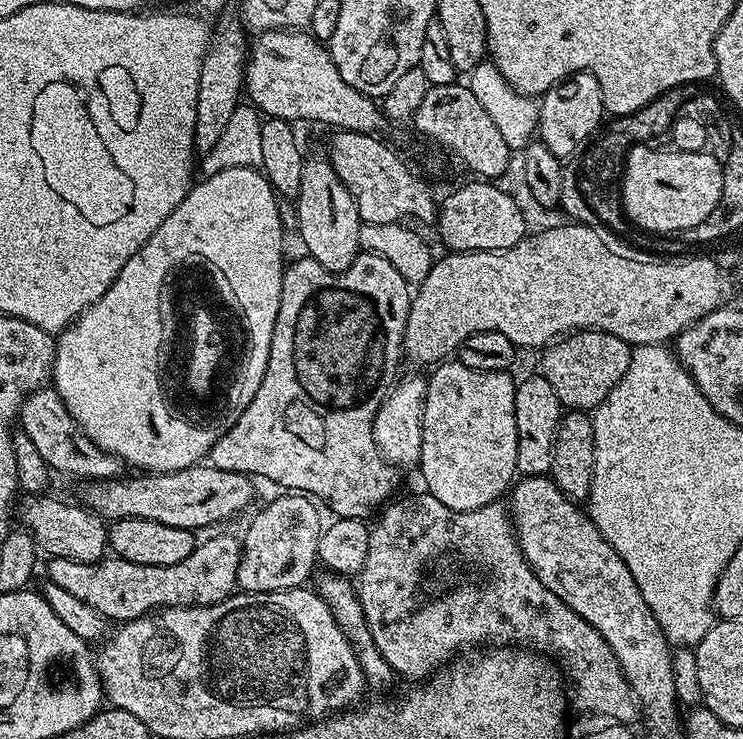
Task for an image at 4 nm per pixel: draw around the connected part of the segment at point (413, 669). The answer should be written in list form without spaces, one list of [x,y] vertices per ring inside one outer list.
[[[421,494],[421,496],[408,496],[405,500],[393,499],[375,517],[375,520],[376,525],[373,523],[368,530],[366,562],[358,573],[355,585],[362,602],[362,614],[366,614],[366,626],[370,626],[370,638],[374,638],[374,646],[378,646],[378,654],[382,654],[382,658],[386,658],[386,662],[393,668],[397,677],[405,676],[406,679],[412,680],[408,682],[424,682],[433,673],[439,673],[457,654],[463,653],[465,650],[476,650],[481,646],[519,646],[525,650],[534,646],[537,653],[547,654],[556,662],[560,660],[561,666],[559,665],[559,667],[570,685],[571,699],[572,696],[576,699],[576,704],[582,711],[593,712],[596,716],[609,716],[607,719],[612,722],[632,722],[628,720],[637,719],[636,697],[632,694],[628,679],[624,677],[624,671],[614,650],[606,644],[606,638],[594,626],[590,626],[590,622],[586,622],[578,614],[574,614],[574,610],[570,610],[570,606],[566,606],[566,602],[562,602],[562,598],[558,598],[558,594],[554,594],[554,590],[544,588],[542,582],[534,574],[534,570],[528,565],[528,559],[524,556],[524,551],[521,550],[520,544],[516,540],[509,509],[503,503],[487,504],[478,510],[459,512],[450,510],[450,506],[442,506],[442,502],[438,502],[438,498]]]

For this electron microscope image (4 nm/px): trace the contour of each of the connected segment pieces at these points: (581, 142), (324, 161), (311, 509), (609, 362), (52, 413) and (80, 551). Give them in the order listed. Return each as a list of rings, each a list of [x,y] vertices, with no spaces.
[[[575,72],[544,93],[540,100],[538,138],[556,156],[575,157],[595,137],[605,116],[598,78],[594,78],[589,72]]]
[[[323,155],[316,156],[313,160],[305,159],[301,188],[295,196],[294,205],[296,205],[296,220],[300,223],[300,240],[304,243],[303,251],[312,259],[317,260],[326,270],[331,272],[346,270],[350,266],[350,262],[354,262],[354,258],[359,256],[362,251],[360,247],[362,221],[350,190],[346,190],[346,186],[338,178],[338,174],[334,174],[331,161]]]
[[[280,495],[284,496],[270,501],[249,522],[248,529],[242,535],[236,579],[241,592],[281,592],[287,588],[299,588],[309,583],[308,575],[312,567],[317,567],[318,542],[322,531],[321,509],[307,495]]]
[[[585,330],[573,332],[545,347],[539,371],[554,386],[558,402],[568,410],[593,410],[618,385],[630,366],[632,348],[614,334]]]
[[[45,386],[24,399],[20,407],[18,428],[34,442],[35,449],[42,454],[53,473],[77,476],[83,482],[111,480],[121,475],[121,461],[100,451],[92,443],[92,439],[76,425],[76,419],[70,414],[70,410],[66,410],[64,400],[56,393],[55,387]]]
[[[51,494],[25,495],[18,504],[18,516],[23,531],[34,538],[37,549],[45,552],[45,557],[70,558],[74,562],[98,562],[105,559],[109,551],[108,524],[99,516],[88,511],[79,503],[67,504],[64,500],[55,500]]]

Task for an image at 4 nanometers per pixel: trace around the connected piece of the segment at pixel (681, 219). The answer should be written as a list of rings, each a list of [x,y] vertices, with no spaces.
[[[635,144],[624,163],[624,215],[649,234],[683,234],[705,220],[722,198],[722,161],[701,152],[677,152]]]

